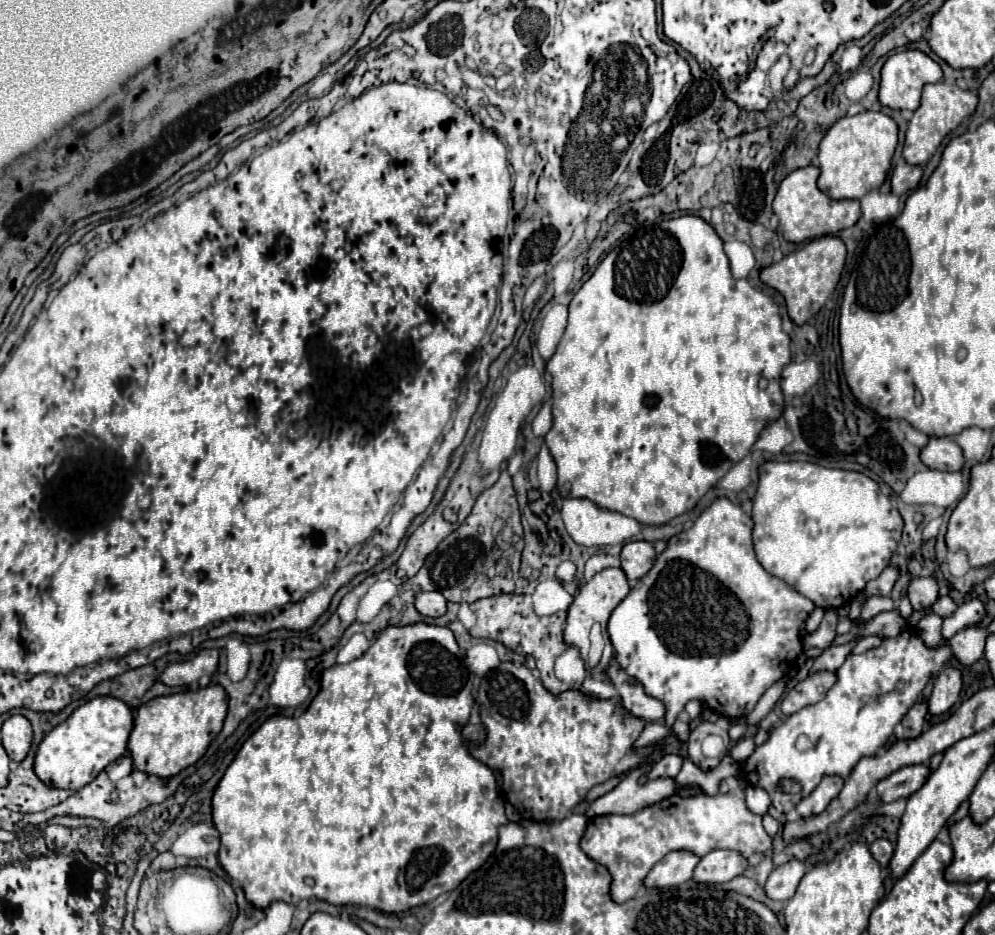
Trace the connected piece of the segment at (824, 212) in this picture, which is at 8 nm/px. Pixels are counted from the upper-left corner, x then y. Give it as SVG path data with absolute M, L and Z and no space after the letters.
M816 166L800 168L792 174L788 174L774 198L774 214L780 220L780 232L784 240L800 244L810 238L820 236L834 236L836 232L850 228L860 218L860 202L858 200L832 200L828 198L818 186L816 180L820 176L820 170Z

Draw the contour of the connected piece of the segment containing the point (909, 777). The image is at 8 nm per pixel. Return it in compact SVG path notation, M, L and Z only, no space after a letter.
M916 764L916 766L904 766L890 776L882 778L876 784L878 796L882 802L894 802L900 798L908 798L910 794L918 792L922 784L928 780L932 770L926 764Z

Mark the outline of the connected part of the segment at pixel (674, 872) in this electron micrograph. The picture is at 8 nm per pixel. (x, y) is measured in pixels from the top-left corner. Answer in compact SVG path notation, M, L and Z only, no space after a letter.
M670 852L664 856L644 878L644 888L674 888L692 878L698 856L688 856L688 852Z

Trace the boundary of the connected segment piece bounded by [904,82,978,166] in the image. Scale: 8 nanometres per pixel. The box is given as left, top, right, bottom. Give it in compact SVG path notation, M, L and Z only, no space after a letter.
M936 82L936 84L926 84L924 92L922 92L922 104L920 108L914 112L910 124L908 124L908 132L906 132L906 142L904 142L904 158L908 164L926 164L936 148L942 144L944 136L948 136L956 126L960 126L960 122L964 118L968 118L970 114L974 114L978 104L978 96L974 92L962 90L954 84L946 84L946 82Z

